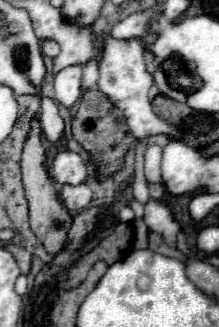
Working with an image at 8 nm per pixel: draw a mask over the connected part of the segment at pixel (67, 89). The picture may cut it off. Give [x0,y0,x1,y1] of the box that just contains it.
[55,65,83,109]

